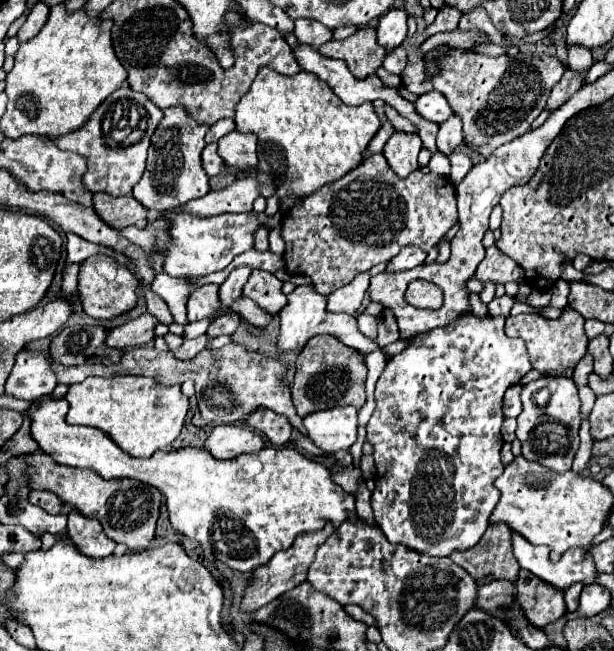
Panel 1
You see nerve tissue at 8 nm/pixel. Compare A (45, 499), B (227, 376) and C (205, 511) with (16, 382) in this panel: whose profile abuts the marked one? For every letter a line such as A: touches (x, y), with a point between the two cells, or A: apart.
A: apart
B: touches (54, 373)
C: touches (41, 397)

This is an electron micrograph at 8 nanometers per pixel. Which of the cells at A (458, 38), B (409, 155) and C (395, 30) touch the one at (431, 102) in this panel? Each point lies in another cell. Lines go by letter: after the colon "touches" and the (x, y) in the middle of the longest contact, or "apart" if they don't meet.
A: apart
B: apart
C: apart

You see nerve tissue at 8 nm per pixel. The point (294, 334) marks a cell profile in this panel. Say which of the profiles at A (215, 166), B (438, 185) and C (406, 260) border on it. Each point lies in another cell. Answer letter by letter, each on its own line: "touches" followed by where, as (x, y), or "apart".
A: apart
B: touches (317, 291)
C: apart

